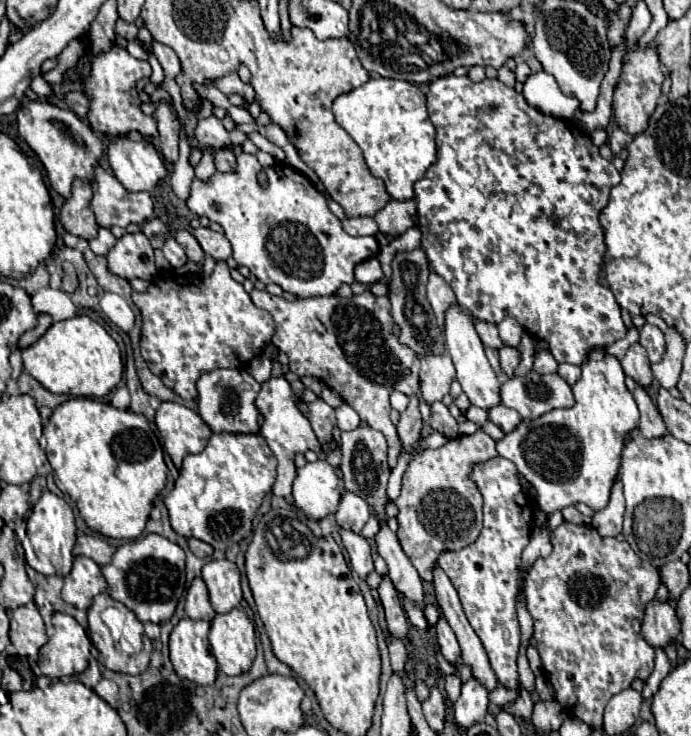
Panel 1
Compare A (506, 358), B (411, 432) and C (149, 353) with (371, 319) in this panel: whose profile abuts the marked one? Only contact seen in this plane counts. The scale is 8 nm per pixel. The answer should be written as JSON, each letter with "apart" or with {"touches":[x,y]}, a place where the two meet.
{"A":"apart","B":{"touches":[399,438]},"C":{"touches":[267,311]}}

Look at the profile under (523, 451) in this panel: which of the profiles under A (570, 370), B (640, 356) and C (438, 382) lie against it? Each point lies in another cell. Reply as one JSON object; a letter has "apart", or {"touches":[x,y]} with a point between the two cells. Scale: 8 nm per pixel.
{"A":{"touches":[579,378]},"B":{"touches":[622,368]},"C":"apart"}

